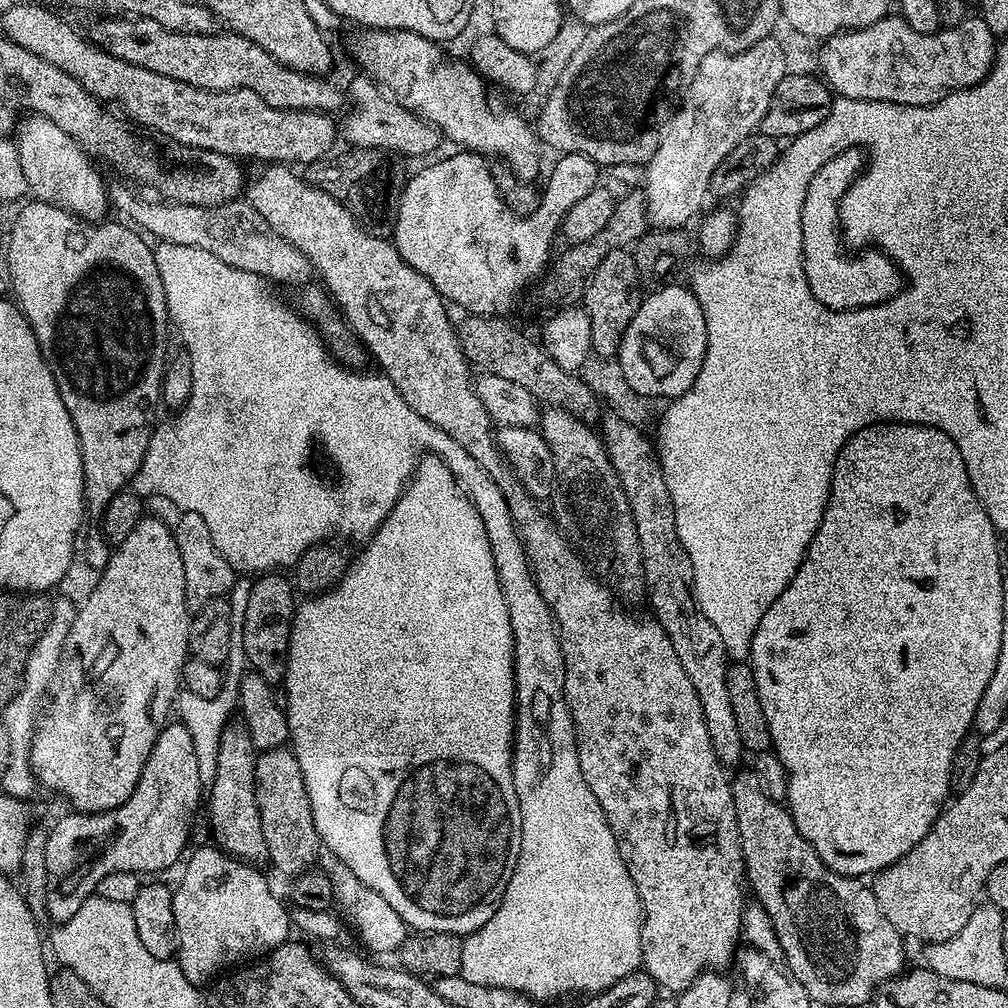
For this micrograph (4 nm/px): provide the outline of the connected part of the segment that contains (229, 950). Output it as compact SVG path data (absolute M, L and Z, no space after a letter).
M215 846L200 848L190 856L187 857L188 865L187 860L183 865L184 877L181 878L180 885L175 885L172 905L176 919L178 965L191 984L199 985L202 982L200 980L211 981L220 965L228 964L248 953L271 948L284 936L289 921L288 910L282 908L281 897L272 893L272 888L268 885L267 878L260 873L259 867L237 860L235 856L230 856Z

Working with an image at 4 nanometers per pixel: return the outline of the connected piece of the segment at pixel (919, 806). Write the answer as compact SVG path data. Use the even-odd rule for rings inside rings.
M885 422L872 424L870 427L856 432L850 437L848 443L842 446L842 450L838 454L836 467L832 471L832 483L832 490L828 493L828 507L824 509L824 520L820 524L819 530L814 534L808 547L808 553L804 555L799 570L794 574L792 581L788 583L788 588L782 590L782 594L778 594L778 598L774 598L770 611L762 616L762 622L758 622L758 630L752 639L750 665L753 670L757 696L761 700L762 713L765 714L766 726L769 727L771 747L774 749L776 757L783 762L788 771L786 804L792 813L792 821L798 834L802 834L804 841L816 851L818 858L830 870L842 876L868 878L883 868L890 867L891 864L897 864L903 853L914 850L914 846L918 842L922 842L922 838L926 838L928 829L934 826L934 822L942 811L940 796L950 792L954 754L958 750L962 738L973 731L978 704L982 702L982 696L986 694L986 686L990 686L990 678L994 678L996 648L1000 648L1000 576L996 563L1002 558L1002 549L998 543L998 533L992 527L988 517L988 511L984 509L984 503L977 498L976 491L972 488L970 468L964 463L960 447L945 432L937 428L931 428L925 424Z

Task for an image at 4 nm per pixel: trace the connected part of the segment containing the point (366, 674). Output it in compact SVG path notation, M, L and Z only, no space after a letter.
M428 454L417 463L416 471L412 473L411 481L405 487L394 510L384 519L382 526L372 535L371 539L374 546L369 548L368 555L364 556L364 559L360 560L360 563L352 569L349 581L345 581L345 585L341 585L336 595L326 596L321 600L316 599L312 604L304 607L303 612L296 612L294 622L297 623L297 626L295 636L293 636L292 664L288 679L292 693L292 720L294 721L296 742L293 752L298 758L298 766L302 766L302 778L306 782L306 794L310 798L310 810L314 814L314 826L320 835L320 843L327 851L329 848L336 855L335 859L339 863L350 866L350 870L354 870L354 874L358 878L362 878L362 882L366 882L366 886L370 886L370 890L374 890L374 894L382 894L382 898L386 898L386 902L390 902L390 906L394 906L394 910L398 910L398 914L409 929L418 932L455 932L457 934L477 932L483 924L490 922L490 918L494 918L494 910L498 910L506 886L510 882L511 872L515 868L515 863L518 862L519 843L522 842L522 814L520 813L520 799L516 793L518 780L512 770L512 753L518 719L516 643L512 637L510 614L504 601L504 591L496 573L492 547L476 505L473 504L472 497L462 487L455 474L444 465L444 461L439 456Z

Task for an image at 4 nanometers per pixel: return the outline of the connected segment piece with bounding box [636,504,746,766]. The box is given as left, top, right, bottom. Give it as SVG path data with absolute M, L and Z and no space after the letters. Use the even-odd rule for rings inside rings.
M666 504L667 509L663 514L663 522L650 525L644 524L642 516L636 514L636 524L640 524L640 540L644 540L644 560L648 560L648 572L680 572L680 576L648 576L648 584L652 584L652 596L647 599L650 608L653 608L654 619L666 630L670 642L674 646L674 654L678 654L678 662L682 662L682 670L690 674L690 682L694 682L694 690L698 694L698 702L702 702L702 714L706 718L706 730L710 734L712 749L716 751L716 757L721 764L731 766L740 760L740 755L745 755L745 748L742 740L738 736L738 727L734 718L733 707L730 706L729 691L727 689L726 674L730 665L730 653L724 649L722 634L714 630L714 622L702 614L702 610L696 605L696 594L694 591L694 577L692 574L692 558L687 556L684 549L684 542L678 538L678 530L674 522L674 505ZM660 542L666 542L666 551L658 545ZM670 610L680 610L680 616L666 616Z

